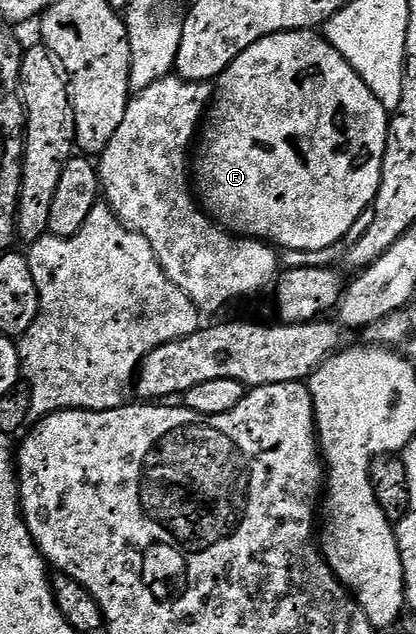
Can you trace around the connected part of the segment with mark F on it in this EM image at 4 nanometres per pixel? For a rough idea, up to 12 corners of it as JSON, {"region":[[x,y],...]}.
{"region":[[316,30],[221,72],[194,194],[328,250],[376,198],[389,111]]}

